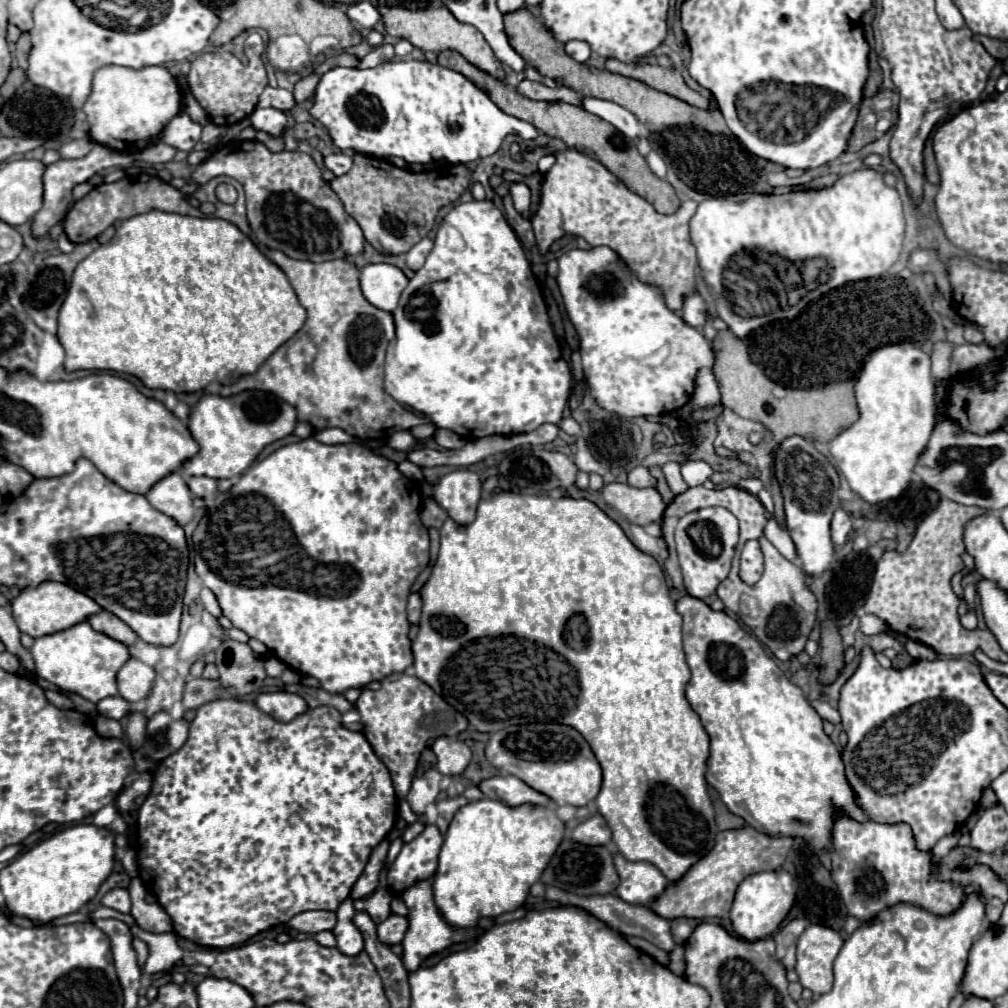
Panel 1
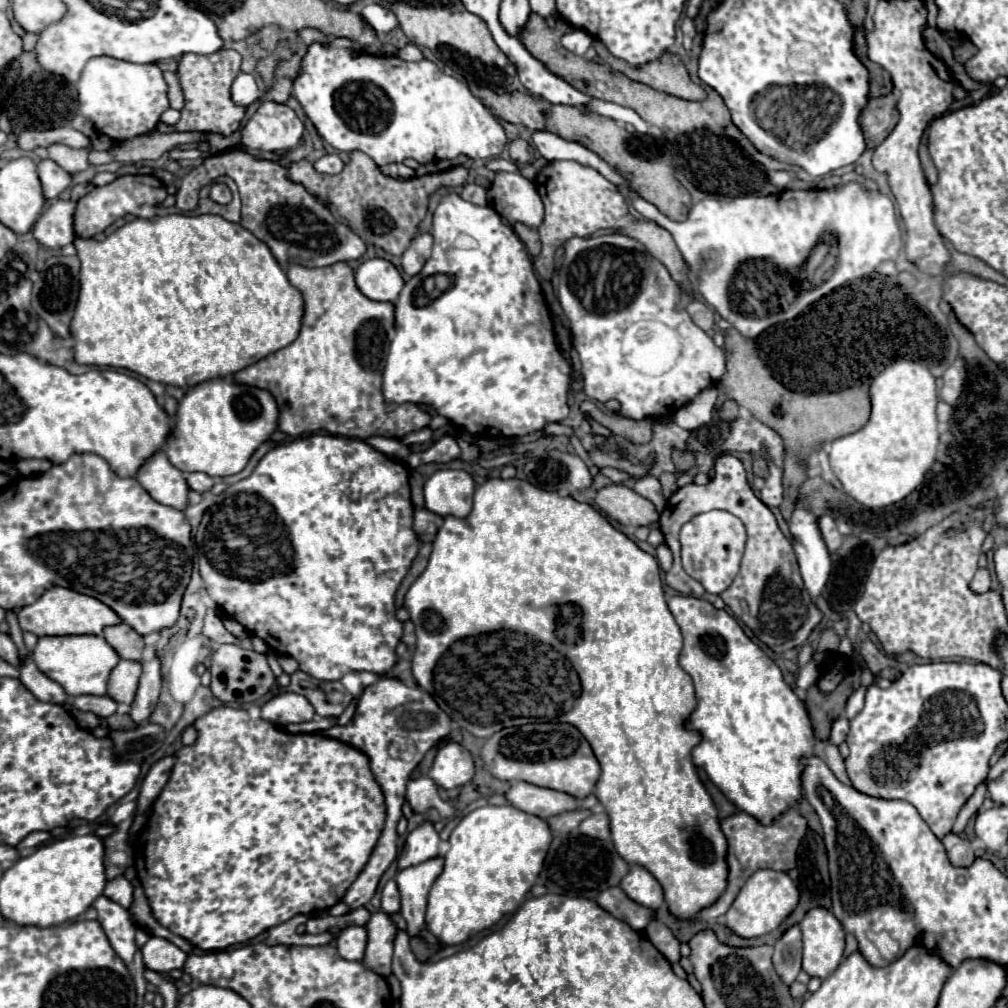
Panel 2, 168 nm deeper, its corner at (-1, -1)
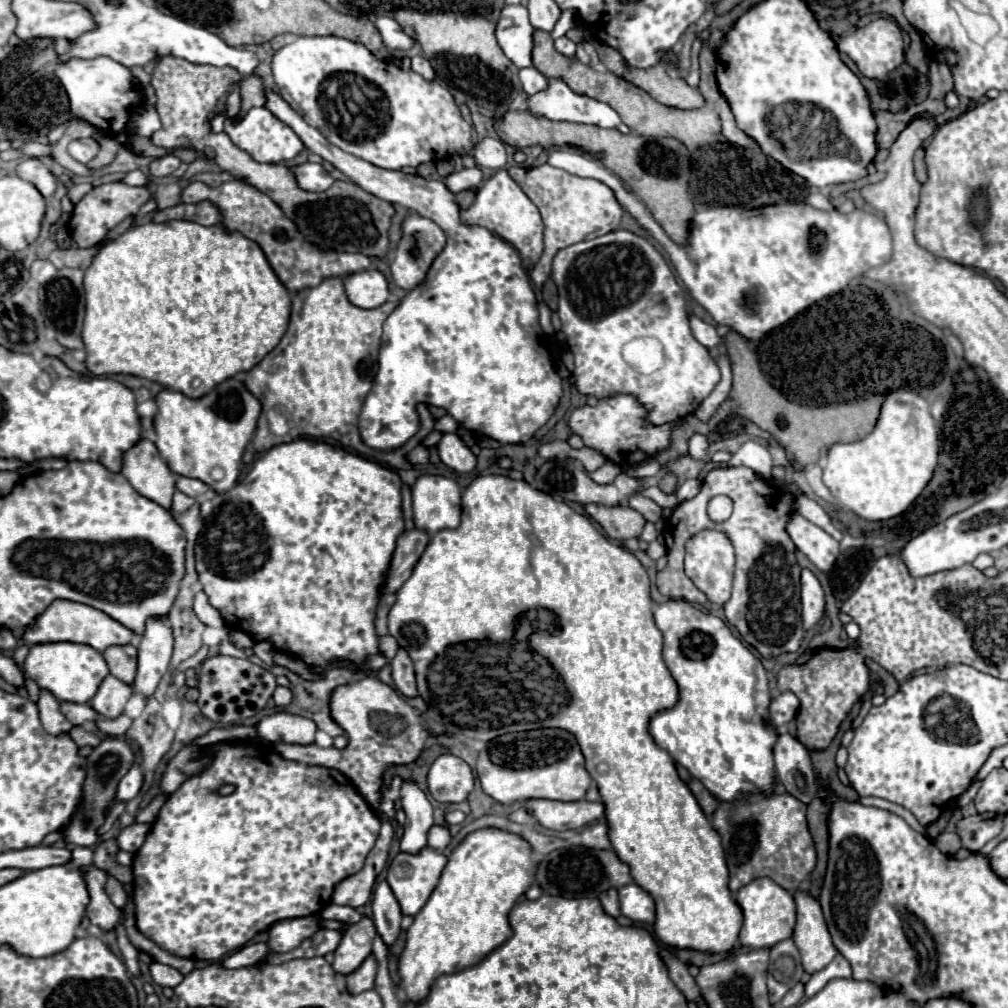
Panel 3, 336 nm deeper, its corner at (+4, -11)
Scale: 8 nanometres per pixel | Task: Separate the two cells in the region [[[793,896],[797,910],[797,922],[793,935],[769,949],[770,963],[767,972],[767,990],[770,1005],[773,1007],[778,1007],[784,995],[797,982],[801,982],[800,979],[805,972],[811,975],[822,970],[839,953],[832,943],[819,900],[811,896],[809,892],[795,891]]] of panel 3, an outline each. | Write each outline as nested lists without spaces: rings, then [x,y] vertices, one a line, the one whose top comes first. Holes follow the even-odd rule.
[[[795,891],[793,896],[797,922],[791,938],[798,947],[804,971],[811,975],[830,964],[839,952],[832,943],[819,900],[809,892]]]
[[[790,937],[769,949],[770,963],[767,972],[767,990],[770,1005],[778,1007],[784,995],[804,975],[798,947]]]

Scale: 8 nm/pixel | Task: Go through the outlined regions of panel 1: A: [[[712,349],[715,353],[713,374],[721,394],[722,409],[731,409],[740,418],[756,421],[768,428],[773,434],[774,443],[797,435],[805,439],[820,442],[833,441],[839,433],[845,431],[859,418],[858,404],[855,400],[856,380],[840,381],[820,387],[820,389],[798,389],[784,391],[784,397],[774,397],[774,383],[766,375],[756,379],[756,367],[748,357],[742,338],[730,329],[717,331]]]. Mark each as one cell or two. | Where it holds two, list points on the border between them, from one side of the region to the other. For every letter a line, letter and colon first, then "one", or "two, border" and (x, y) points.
A: one

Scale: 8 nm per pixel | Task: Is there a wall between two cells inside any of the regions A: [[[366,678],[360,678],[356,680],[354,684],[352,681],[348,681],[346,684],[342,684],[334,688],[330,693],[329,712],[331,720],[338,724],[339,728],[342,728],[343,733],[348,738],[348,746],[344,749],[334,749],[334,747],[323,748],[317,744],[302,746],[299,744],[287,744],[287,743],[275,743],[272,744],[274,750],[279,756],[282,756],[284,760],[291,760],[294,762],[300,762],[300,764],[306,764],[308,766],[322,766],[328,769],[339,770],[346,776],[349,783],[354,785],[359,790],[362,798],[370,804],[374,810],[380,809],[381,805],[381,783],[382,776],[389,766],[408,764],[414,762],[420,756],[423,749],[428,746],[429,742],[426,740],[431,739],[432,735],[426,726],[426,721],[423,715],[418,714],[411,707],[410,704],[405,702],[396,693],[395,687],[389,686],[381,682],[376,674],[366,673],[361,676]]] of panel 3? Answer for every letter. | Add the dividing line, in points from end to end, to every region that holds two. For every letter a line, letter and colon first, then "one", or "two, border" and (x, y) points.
A: one

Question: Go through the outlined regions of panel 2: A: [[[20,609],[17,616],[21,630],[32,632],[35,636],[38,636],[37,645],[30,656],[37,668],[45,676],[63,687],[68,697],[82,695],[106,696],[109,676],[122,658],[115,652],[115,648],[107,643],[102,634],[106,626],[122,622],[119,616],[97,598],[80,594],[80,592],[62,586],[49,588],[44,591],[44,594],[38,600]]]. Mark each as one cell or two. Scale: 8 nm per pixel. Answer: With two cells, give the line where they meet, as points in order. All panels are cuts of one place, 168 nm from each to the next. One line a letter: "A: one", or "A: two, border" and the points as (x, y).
A: two, border (101, 636), (95, 633), (84, 633), (43, 635), (38, 638)

